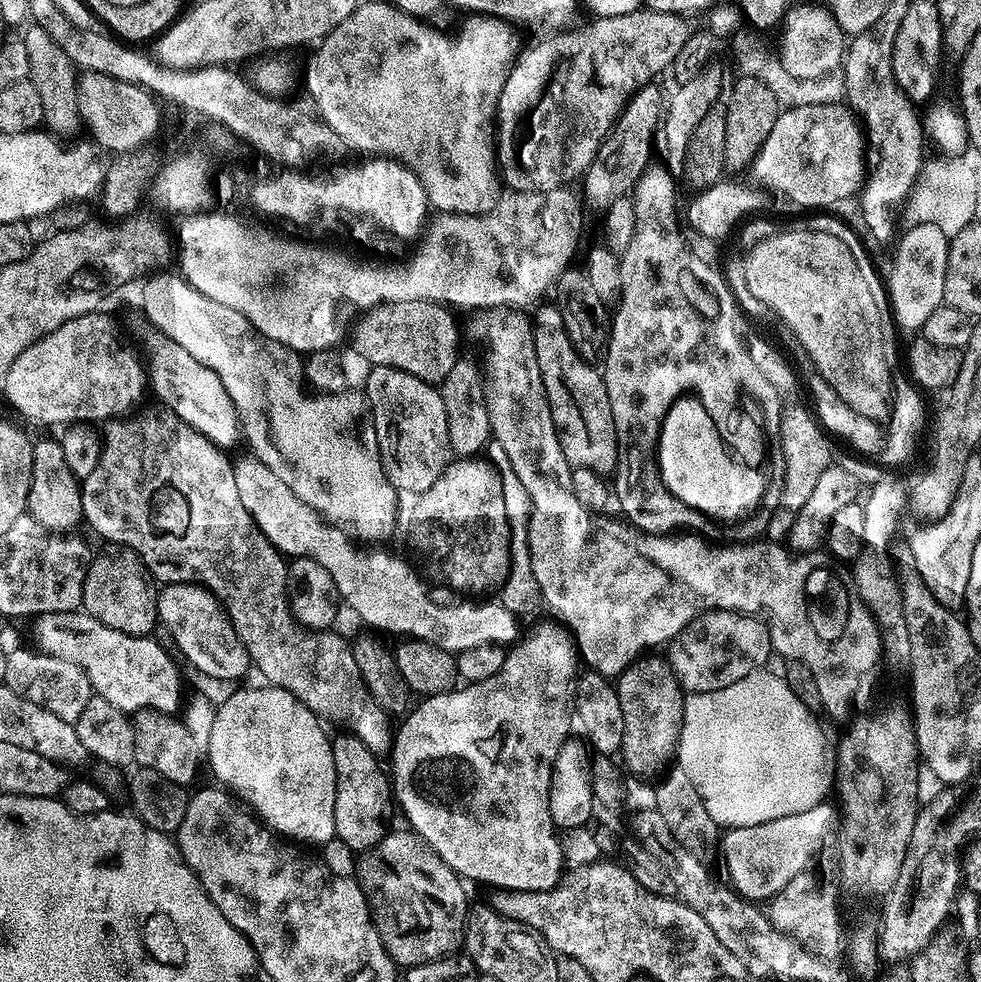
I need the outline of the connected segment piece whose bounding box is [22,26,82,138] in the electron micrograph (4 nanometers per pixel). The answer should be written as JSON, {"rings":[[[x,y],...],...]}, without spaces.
{"rings":[[[28,26],[28,29],[22,33],[22,39],[29,55],[29,77],[42,98],[43,127],[60,138],[81,131],[82,121],[78,110],[78,72],[70,62],[70,58],[62,54],[58,42],[54,42],[54,38],[50,38],[50,34],[46,34],[46,30],[41,28]]]}

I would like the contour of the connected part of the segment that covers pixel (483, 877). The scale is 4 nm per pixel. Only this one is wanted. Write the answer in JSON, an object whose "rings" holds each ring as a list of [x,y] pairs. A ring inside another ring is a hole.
{"rings":[[[563,623],[540,624],[524,641],[513,643],[507,649],[502,670],[494,678],[486,678],[481,684],[468,684],[457,687],[447,693],[437,696],[425,696],[403,717],[404,725],[399,725],[394,736],[394,745],[390,753],[390,783],[394,793],[395,803],[404,811],[408,819],[407,827],[421,836],[426,843],[456,871],[457,876],[465,881],[473,880],[476,884],[489,884],[492,890],[507,890],[509,892],[545,892],[557,884],[565,871],[564,852],[560,848],[561,837],[558,829],[550,818],[550,782],[552,767],[558,758],[558,750],[564,741],[569,739],[570,725],[574,711],[574,692],[566,692],[566,688],[574,688],[577,683],[576,662],[578,663],[578,648],[574,636]]]}

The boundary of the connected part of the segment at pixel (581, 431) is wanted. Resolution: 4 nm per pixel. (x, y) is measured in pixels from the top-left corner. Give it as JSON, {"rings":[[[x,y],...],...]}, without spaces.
{"rings":[[[555,306],[535,309],[534,350],[538,354],[538,370],[546,390],[546,398],[552,407],[556,433],[562,442],[562,454],[566,454],[573,468],[584,468],[604,478],[615,473],[618,446],[614,414],[610,410],[610,398],[606,394],[603,375],[596,372],[587,361],[574,350],[566,334],[560,309]]]}

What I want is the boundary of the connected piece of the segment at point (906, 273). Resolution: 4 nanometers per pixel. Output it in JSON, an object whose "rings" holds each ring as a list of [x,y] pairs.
{"rings":[[[914,224],[903,229],[904,237],[896,244],[892,269],[886,278],[888,302],[898,329],[919,333],[926,318],[944,304],[946,262],[949,237],[933,224]]]}

